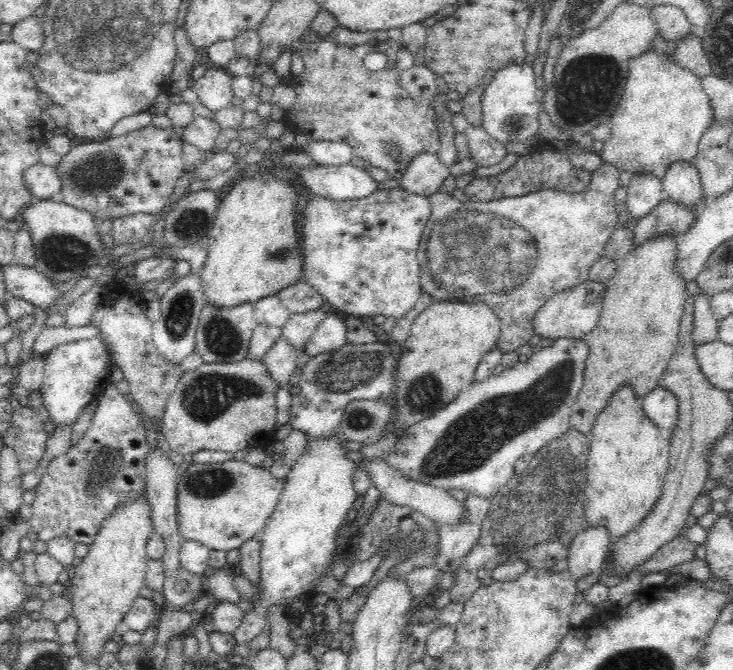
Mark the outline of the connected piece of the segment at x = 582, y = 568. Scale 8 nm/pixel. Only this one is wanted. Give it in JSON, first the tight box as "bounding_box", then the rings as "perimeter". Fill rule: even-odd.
{"bounding_box":[567,525,612,580],"perimeter":[[[604,525],[586,527],[576,534],[568,548],[567,569],[578,580],[587,574],[598,574],[609,556],[612,538]]]}

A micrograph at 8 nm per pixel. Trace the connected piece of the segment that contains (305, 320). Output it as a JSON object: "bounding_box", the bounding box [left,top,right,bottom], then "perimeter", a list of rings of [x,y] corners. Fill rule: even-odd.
{"bounding_box":[281,307,328,352],"perimeter":[[[320,307],[302,315],[292,315],[281,329],[281,336],[290,342],[298,352],[302,351],[314,330],[318,328],[322,320],[326,319],[328,311],[327,307]]]}

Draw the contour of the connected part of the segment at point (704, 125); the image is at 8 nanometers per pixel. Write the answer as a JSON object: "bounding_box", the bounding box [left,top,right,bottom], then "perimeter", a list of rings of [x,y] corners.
{"bounding_box":[598,46,713,182],"perimeter":[[[651,46],[646,53],[639,54],[629,61],[626,90],[611,116],[611,133],[608,140],[604,141],[604,147],[598,154],[603,162],[613,164],[620,171],[626,170],[633,175],[652,174],[662,182],[672,163],[692,163],[700,139],[713,121],[710,97],[704,92],[701,80],[693,72],[682,69],[672,55],[657,53]]]}

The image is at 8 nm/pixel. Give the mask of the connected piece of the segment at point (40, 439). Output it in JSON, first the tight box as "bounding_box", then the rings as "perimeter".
{"bounding_box":[2,405,48,474],"perimeter":[[[27,405],[13,409],[10,430],[2,436],[2,442],[16,451],[19,468],[27,474],[38,468],[48,437],[38,409]]]}

